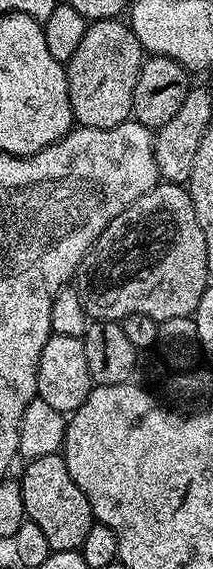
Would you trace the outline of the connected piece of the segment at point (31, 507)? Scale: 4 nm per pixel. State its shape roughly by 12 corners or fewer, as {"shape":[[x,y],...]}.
{"shape":[[59,454],[33,458],[27,518],[53,552],[78,550],[96,523]]}

